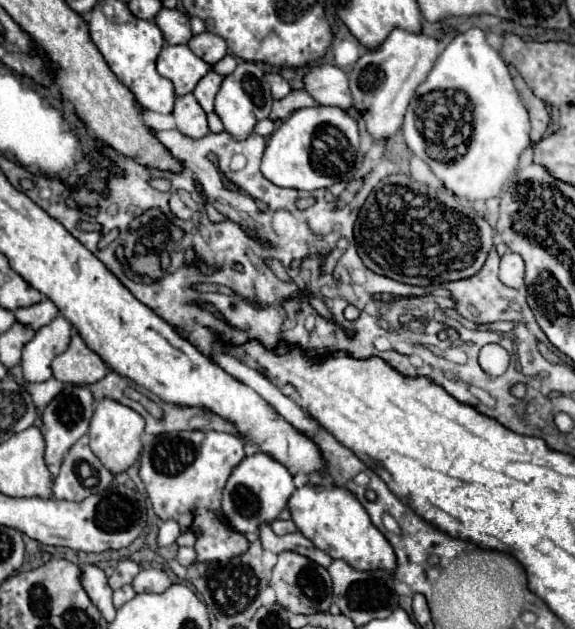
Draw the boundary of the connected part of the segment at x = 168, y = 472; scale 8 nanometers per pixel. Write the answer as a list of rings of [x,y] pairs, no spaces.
[[[182,431],[170,439],[158,439],[146,445],[140,455],[140,479],[144,481],[148,499],[154,513],[162,519],[174,519],[182,531],[200,533],[196,535],[194,551],[196,563],[204,561],[230,561],[240,553],[246,553],[250,543],[234,531],[226,521],[220,507],[222,489],[232,469],[244,459],[244,441],[230,433],[218,431]]]

